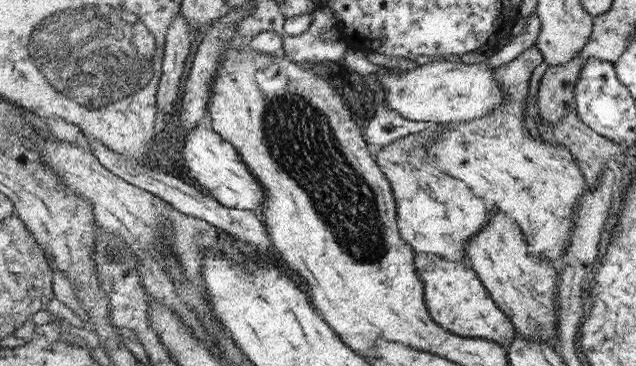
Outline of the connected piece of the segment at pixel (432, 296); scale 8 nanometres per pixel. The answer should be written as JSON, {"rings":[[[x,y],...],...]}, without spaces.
{"rings":[[[416,252],[415,266],[425,283],[426,304],[436,323],[456,335],[492,340],[505,347],[515,341],[515,324],[498,306],[470,265],[441,255]]]}

